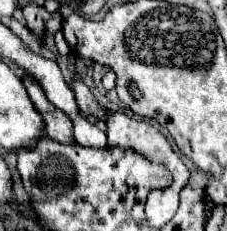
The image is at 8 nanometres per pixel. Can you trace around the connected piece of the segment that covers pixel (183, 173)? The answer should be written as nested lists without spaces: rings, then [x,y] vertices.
[[[107,110],[107,145],[109,148],[129,148],[137,154],[151,158],[151,162],[167,166],[175,180],[183,180],[187,186],[189,170],[181,158],[171,150],[165,136],[151,124],[129,118],[127,114]]]

